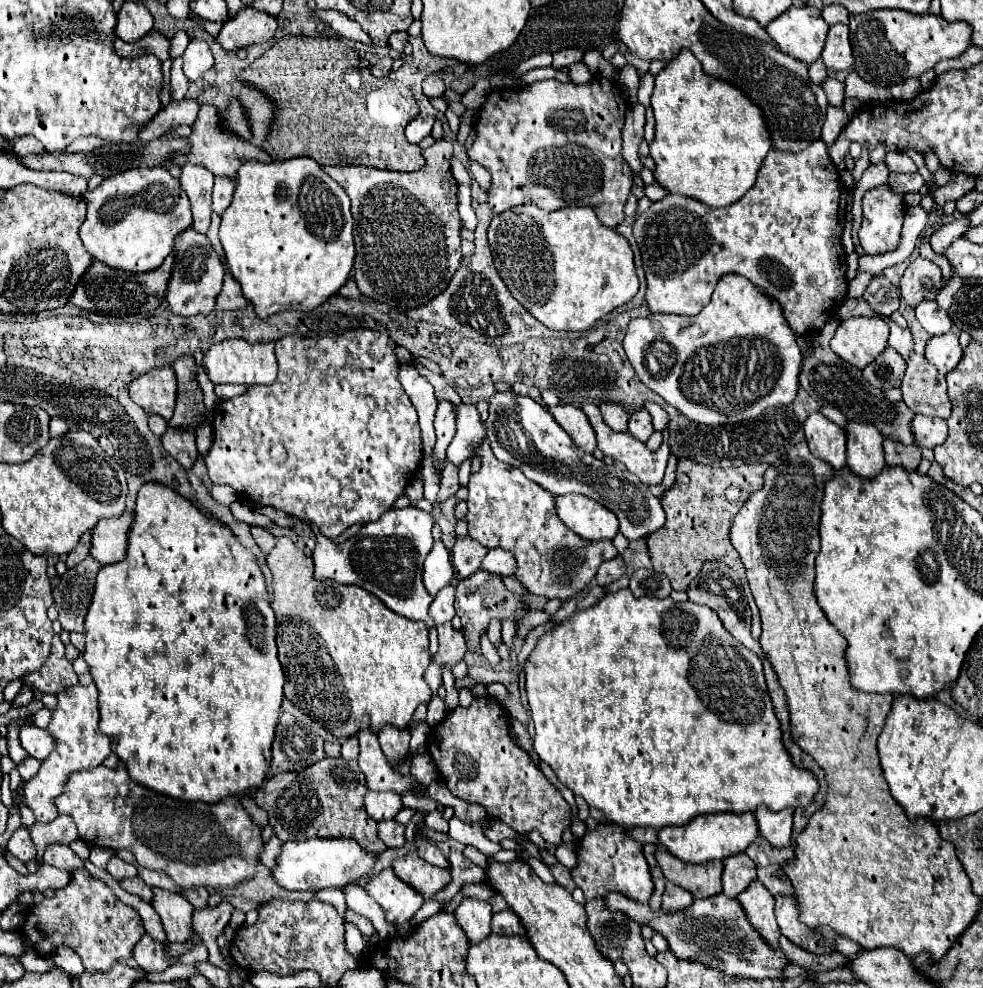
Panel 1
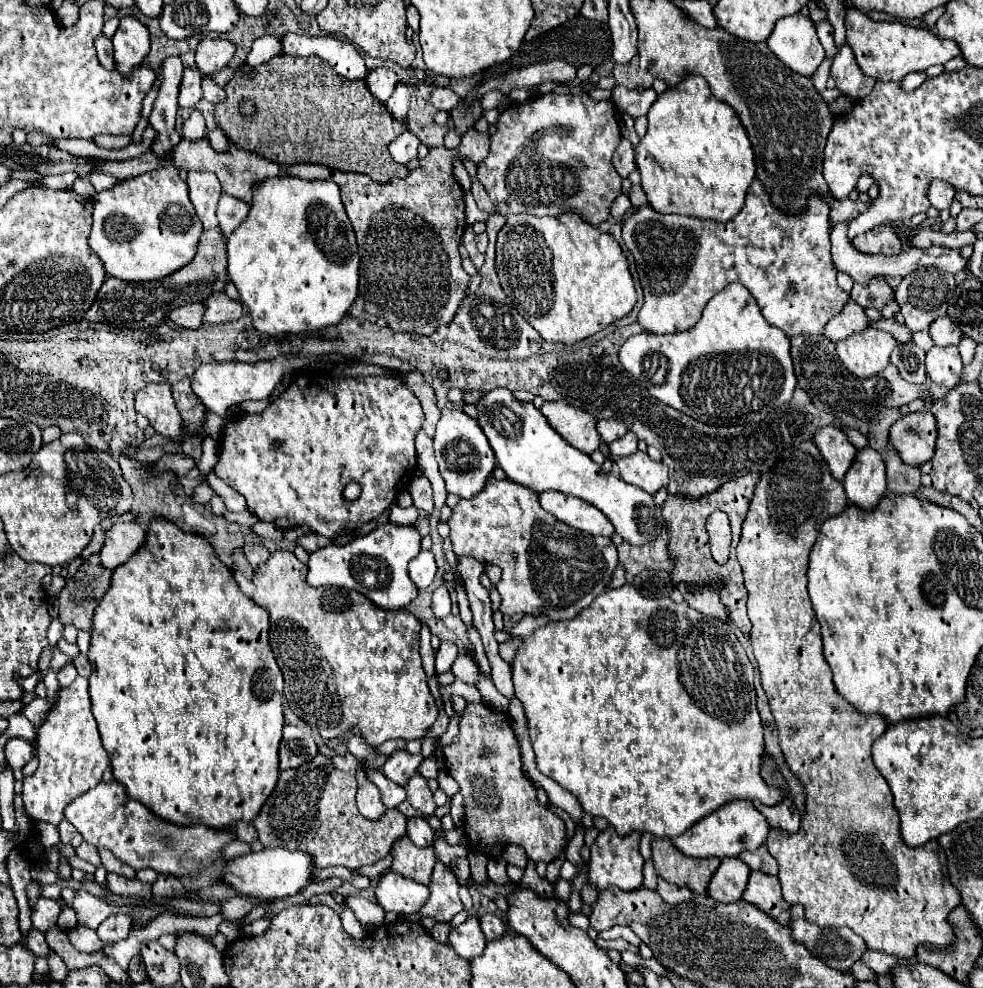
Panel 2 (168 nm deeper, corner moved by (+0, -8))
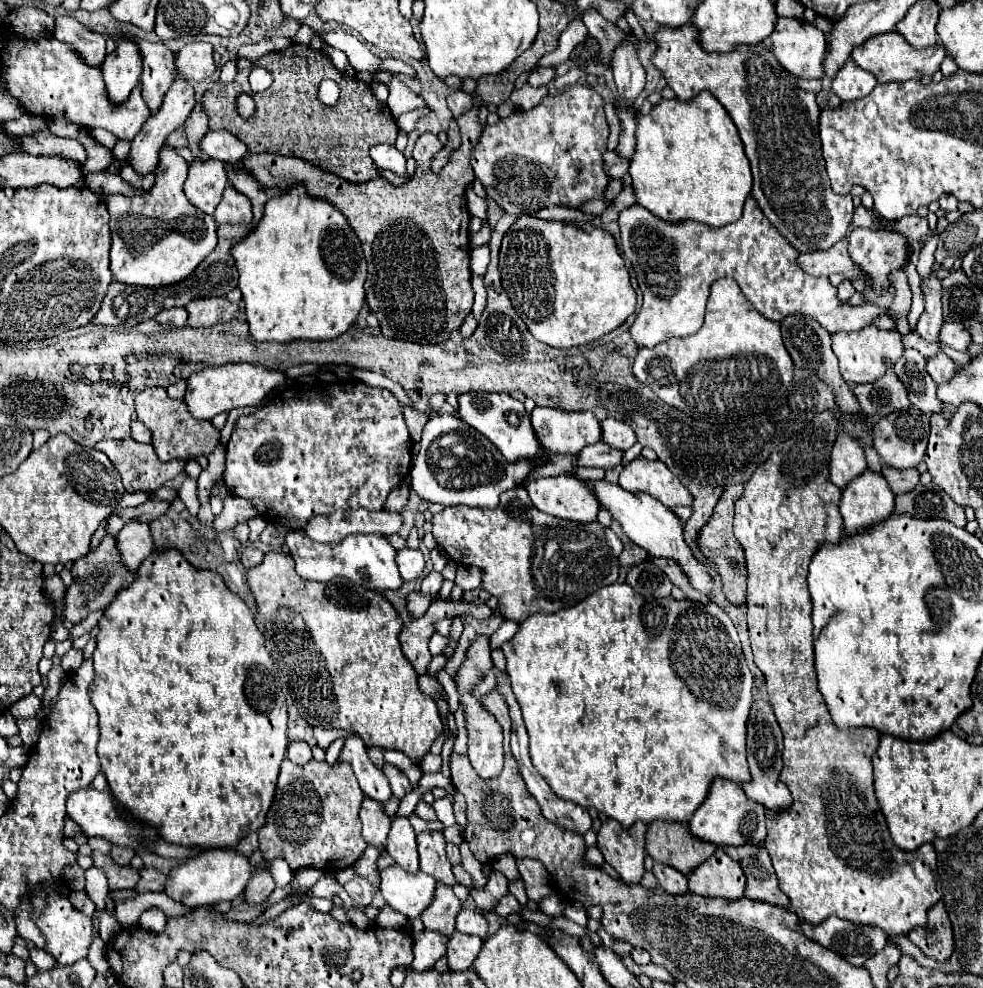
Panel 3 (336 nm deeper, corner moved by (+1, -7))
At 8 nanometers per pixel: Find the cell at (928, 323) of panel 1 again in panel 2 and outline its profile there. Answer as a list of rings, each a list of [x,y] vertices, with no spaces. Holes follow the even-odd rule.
[[[942,316],[936,322],[932,322],[928,332],[934,340],[934,346],[958,346],[962,340],[962,332],[948,316]]]

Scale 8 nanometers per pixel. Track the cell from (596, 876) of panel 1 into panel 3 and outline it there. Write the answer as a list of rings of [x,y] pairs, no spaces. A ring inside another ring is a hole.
[[[607,819],[597,833],[597,847],[603,853],[605,863],[609,863],[627,885],[639,883],[645,873],[645,831],[645,823],[635,823],[633,827],[623,829],[613,819]]]

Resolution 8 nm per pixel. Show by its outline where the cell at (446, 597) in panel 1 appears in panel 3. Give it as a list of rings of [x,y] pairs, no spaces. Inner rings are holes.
[[[431,571],[431,573],[425,575],[423,581],[421,581],[421,593],[425,593],[425,595],[437,595],[439,589],[441,589],[441,585],[443,585],[441,573]]]

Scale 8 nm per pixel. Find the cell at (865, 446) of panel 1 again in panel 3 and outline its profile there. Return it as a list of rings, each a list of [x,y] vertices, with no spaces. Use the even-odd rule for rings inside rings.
[[[865,469],[859,477],[855,477],[851,483],[847,483],[847,487],[843,489],[843,497],[841,497],[841,517],[845,521],[845,533],[859,533],[867,527],[871,527],[877,521],[883,521],[885,517],[889,517],[893,513],[895,507],[895,495],[889,487],[889,483],[883,479],[881,473],[875,473],[871,469]]]

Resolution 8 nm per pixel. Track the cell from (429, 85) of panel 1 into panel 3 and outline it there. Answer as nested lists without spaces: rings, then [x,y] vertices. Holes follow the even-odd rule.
[[[453,91],[453,93],[447,97],[447,105],[449,105],[451,113],[457,117],[459,113],[465,113],[467,109],[471,109],[473,101],[471,101],[471,97],[469,97],[465,91]]]

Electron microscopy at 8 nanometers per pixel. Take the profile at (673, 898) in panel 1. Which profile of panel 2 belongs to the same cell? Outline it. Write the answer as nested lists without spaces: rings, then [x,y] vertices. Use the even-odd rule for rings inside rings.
[[[658,878],[658,894],[660,894],[666,902],[670,902],[670,904],[688,902],[688,900],[692,898],[690,888],[684,888],[684,886],[676,886],[676,884],[664,882],[662,878]]]

